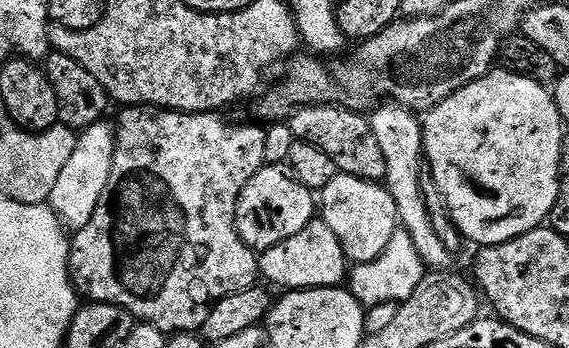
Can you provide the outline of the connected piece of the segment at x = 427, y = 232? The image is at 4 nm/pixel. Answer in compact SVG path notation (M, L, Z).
M390 100L379 105L375 114L369 115L370 127L376 132L380 140L380 150L384 152L386 161L386 176L384 186L390 191L392 200L398 209L399 223L411 234L416 249L420 252L425 265L430 268L446 268L452 258L452 252L436 236L436 228L432 228L432 220L428 216L426 201L422 195L424 177L424 143L422 141L422 122L417 118L415 111L408 106L399 106Z

